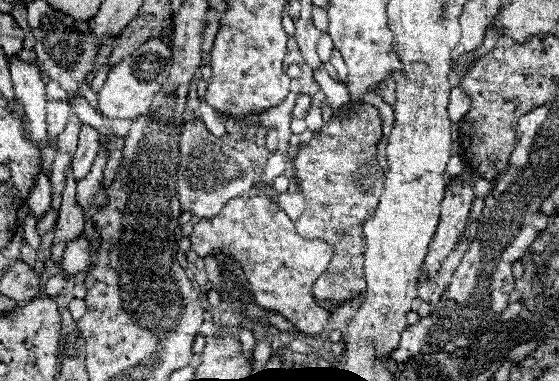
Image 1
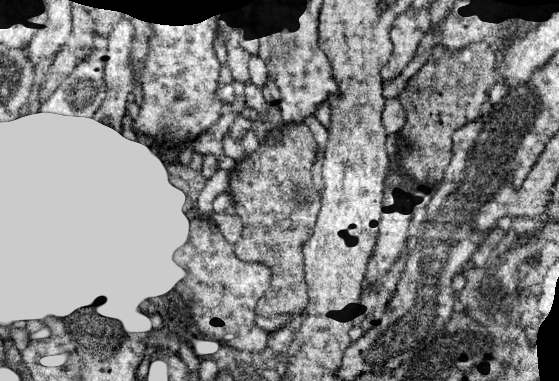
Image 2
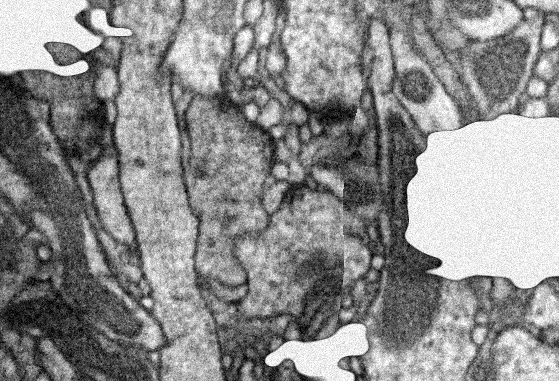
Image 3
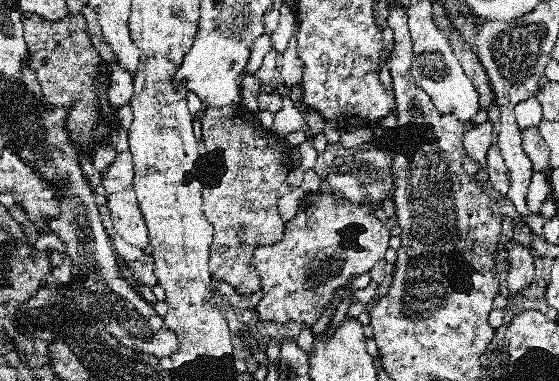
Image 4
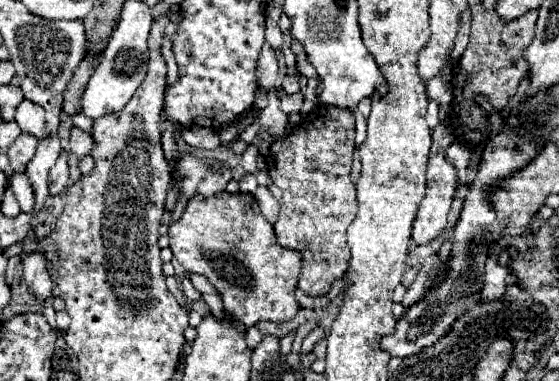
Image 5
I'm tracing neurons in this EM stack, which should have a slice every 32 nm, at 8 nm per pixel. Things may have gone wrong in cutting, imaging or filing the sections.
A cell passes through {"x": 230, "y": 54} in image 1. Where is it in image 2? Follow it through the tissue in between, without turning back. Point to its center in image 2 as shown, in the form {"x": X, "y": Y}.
{"x": 180, "y": 75}

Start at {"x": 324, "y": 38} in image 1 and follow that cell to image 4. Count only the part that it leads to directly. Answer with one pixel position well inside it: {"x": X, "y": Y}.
{"x": 263, "y": 45}

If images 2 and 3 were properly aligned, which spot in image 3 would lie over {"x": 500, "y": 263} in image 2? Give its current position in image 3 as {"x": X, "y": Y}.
{"x": 1, "y": 232}

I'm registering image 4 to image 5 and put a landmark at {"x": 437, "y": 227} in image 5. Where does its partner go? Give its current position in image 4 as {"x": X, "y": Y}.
{"x": 121, "y": 227}

